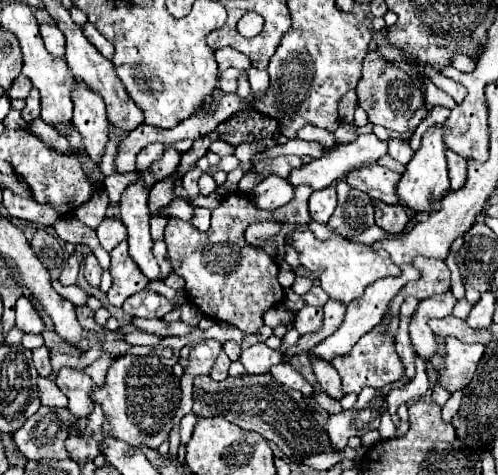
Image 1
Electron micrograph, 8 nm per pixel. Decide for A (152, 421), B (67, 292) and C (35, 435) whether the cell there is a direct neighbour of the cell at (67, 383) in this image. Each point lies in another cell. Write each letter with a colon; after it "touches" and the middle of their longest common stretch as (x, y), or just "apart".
A: touches (91, 396)
B: apart
C: touches (71, 412)

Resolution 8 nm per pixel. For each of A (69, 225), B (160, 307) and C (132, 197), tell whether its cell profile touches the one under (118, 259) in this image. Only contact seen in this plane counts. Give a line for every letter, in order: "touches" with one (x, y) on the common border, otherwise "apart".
A: touches (110, 261)
B: touches (132, 295)
C: touches (135, 262)

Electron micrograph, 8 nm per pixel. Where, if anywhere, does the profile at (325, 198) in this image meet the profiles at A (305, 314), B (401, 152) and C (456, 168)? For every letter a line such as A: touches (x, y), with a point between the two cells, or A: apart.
A: apart
B: apart
C: apart

